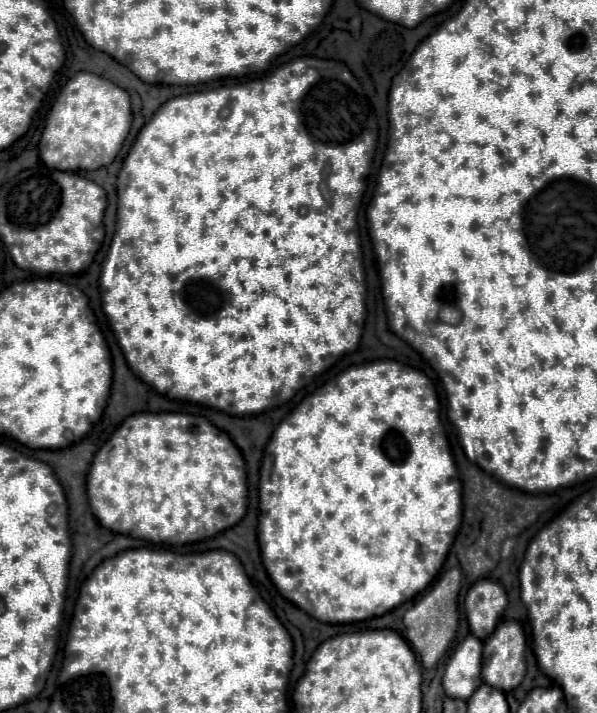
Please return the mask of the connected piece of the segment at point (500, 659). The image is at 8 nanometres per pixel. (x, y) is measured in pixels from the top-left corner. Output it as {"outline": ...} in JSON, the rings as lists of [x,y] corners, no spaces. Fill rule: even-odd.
{"outline":[[[502,621],[494,635],[484,641],[482,655],[483,682],[490,687],[512,691],[526,673],[524,631],[516,621]]]}

